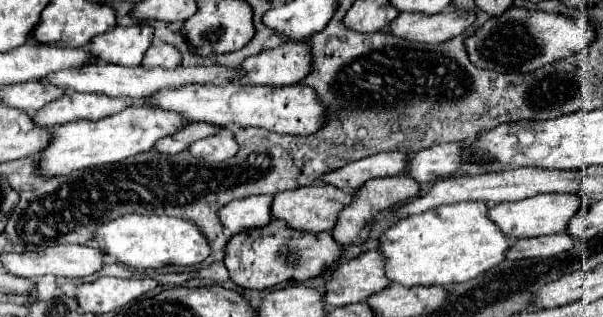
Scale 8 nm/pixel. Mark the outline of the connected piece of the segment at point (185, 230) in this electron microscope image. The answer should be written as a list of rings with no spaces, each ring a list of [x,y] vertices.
[[[123,215],[113,221],[107,221],[105,225],[97,227],[97,233],[93,235],[93,245],[101,249],[104,255],[105,266],[95,273],[93,277],[117,277],[117,279],[132,279],[127,276],[128,270],[143,271],[143,269],[159,269],[168,265],[197,265],[209,255],[209,245],[205,241],[205,235],[189,221],[177,219],[177,217],[161,217],[161,215]]]

